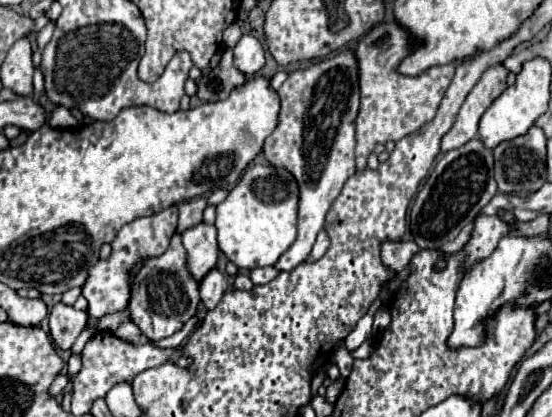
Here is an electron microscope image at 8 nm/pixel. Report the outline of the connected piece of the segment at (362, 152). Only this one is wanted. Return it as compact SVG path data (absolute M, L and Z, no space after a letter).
M397 22L379 24L357 42L355 56L359 64L359 90L361 90L361 108L355 120L357 172L367 170L367 158L375 150L375 144L385 144L391 140L399 142L403 136L417 132L427 122L431 122L445 96L447 84L451 84L455 64L429 68L417 78L397 74L395 68L409 54L409 50L411 50L411 38Z

